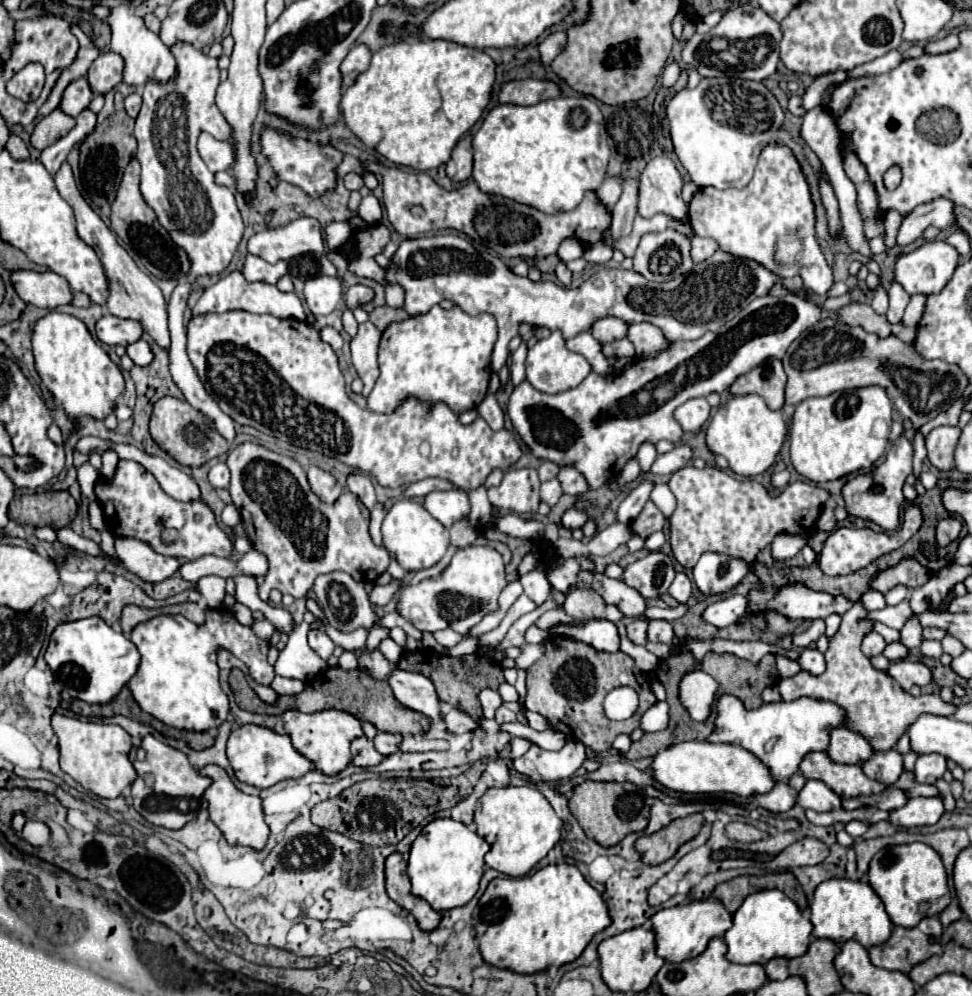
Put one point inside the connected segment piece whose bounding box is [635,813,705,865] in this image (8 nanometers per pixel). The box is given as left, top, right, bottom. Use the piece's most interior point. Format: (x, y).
(655, 849)

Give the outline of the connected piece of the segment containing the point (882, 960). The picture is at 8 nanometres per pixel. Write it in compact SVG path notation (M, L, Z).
M925 917L913 928L894 926L891 937L883 945L868 950L870 960L876 967L909 973L917 963L943 953L939 943L929 941L929 937L942 933L938 917Z

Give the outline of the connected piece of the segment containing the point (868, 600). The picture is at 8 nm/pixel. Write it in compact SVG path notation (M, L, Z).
M869 589L869 591L861 597L861 601L863 601L865 609L869 609L869 611L883 609L883 607L887 605L887 603L885 603L885 597L883 597L879 591L873 591L873 589Z

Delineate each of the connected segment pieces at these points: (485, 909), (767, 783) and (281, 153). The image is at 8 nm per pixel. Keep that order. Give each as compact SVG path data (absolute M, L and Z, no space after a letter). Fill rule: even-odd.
M555 863L533 875L493 879L479 899L475 931L483 961L515 973L533 975L551 965L575 961L591 937L611 923L607 905L581 871L569 863Z
M683 741L659 751L653 757L649 775L663 787L679 793L735 793L751 797L769 793L775 785L769 769L739 745L709 743L709 741Z
M263 127L261 131L261 153L269 159L275 175L281 181L287 181L291 185L301 187L309 197L321 197L337 187L337 173L335 167L341 163L343 153L329 145L319 145L307 139L291 137L283 131Z

